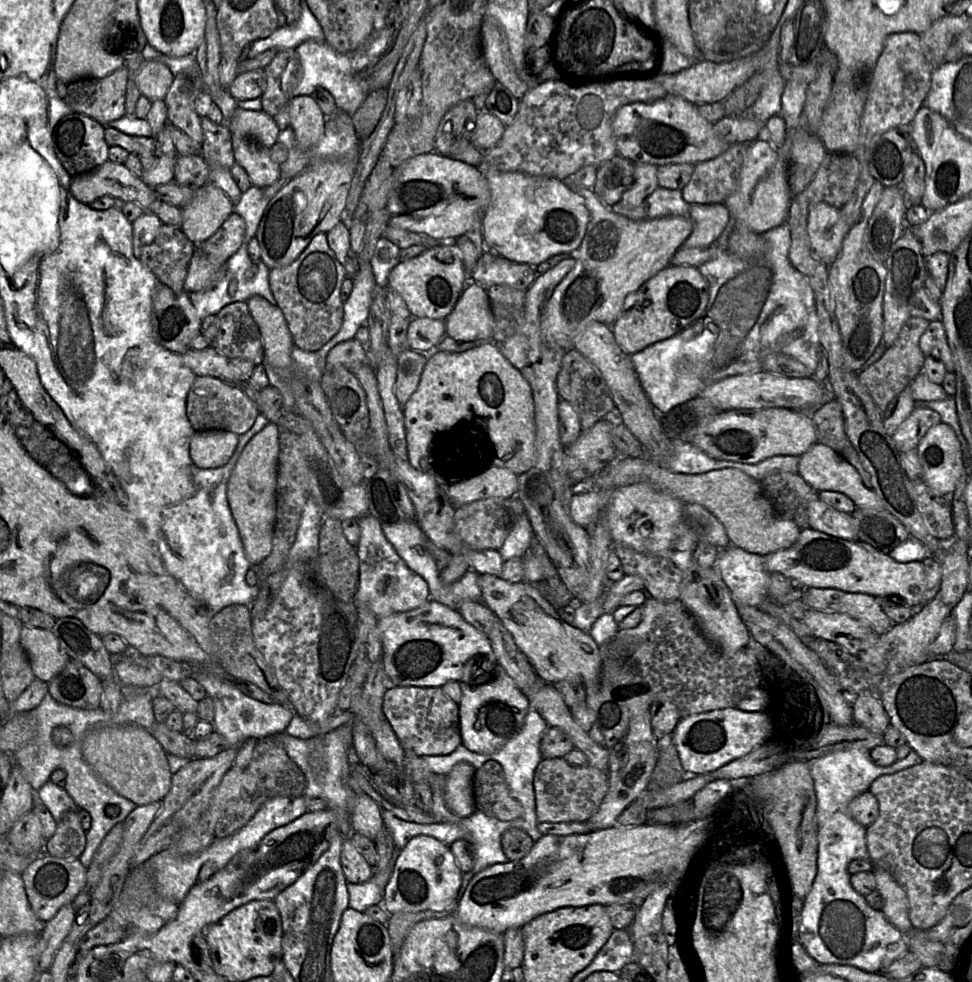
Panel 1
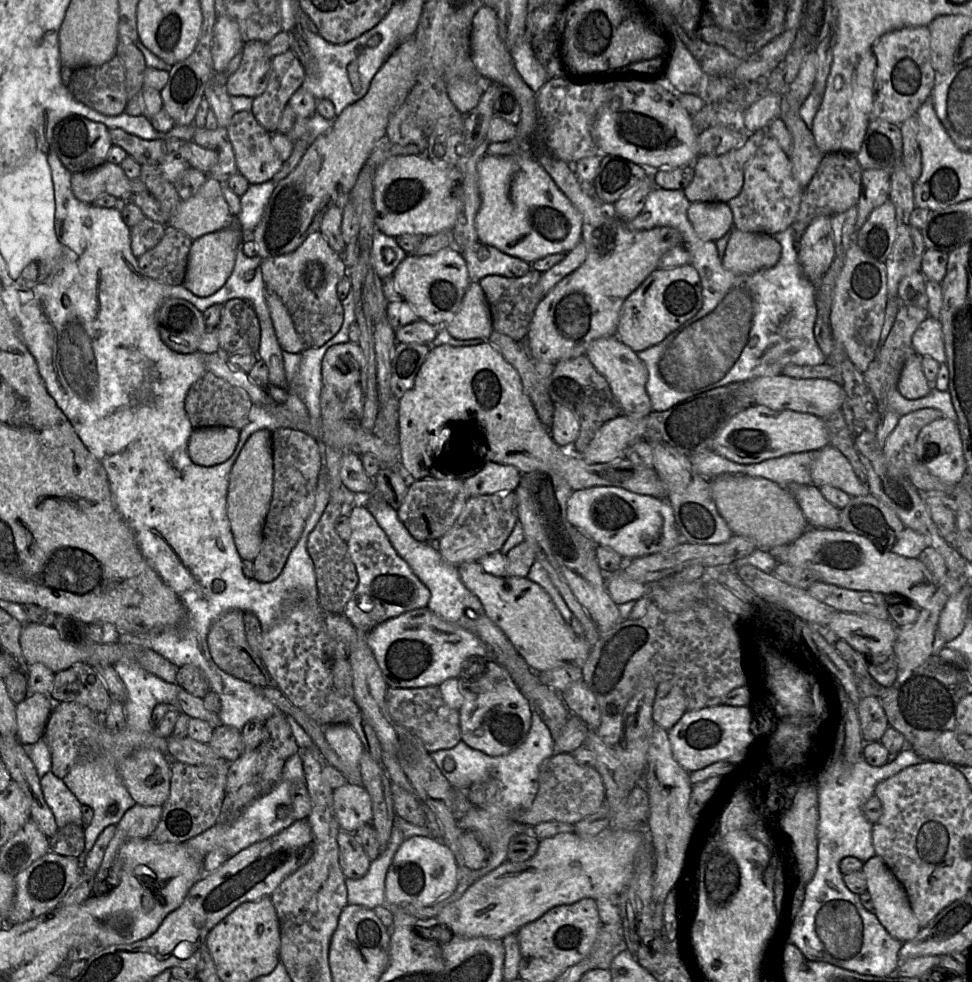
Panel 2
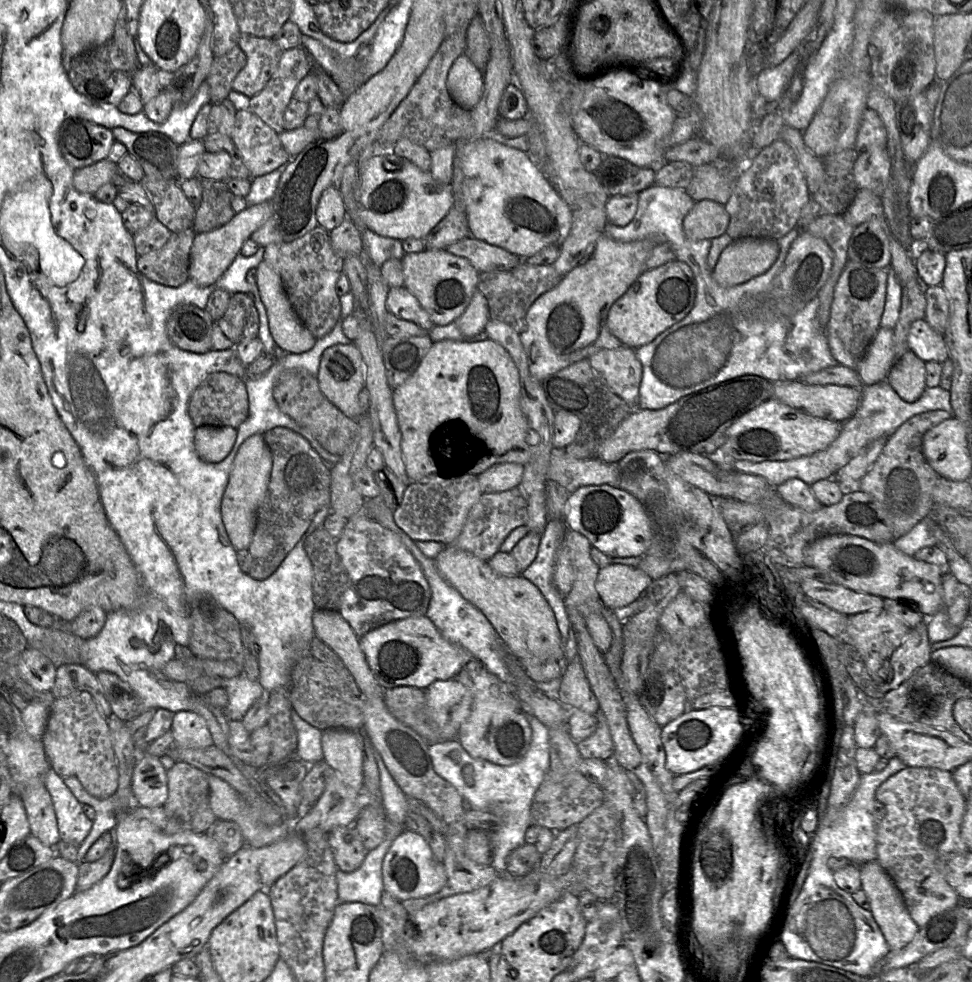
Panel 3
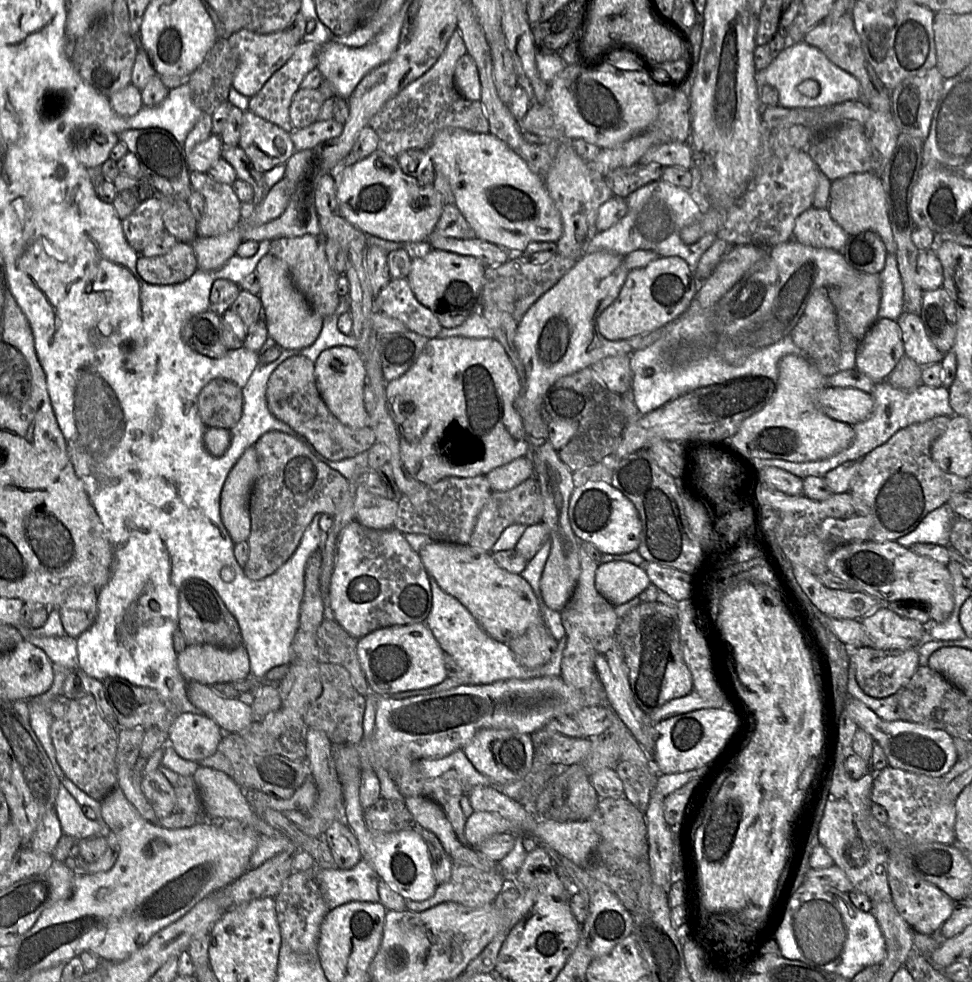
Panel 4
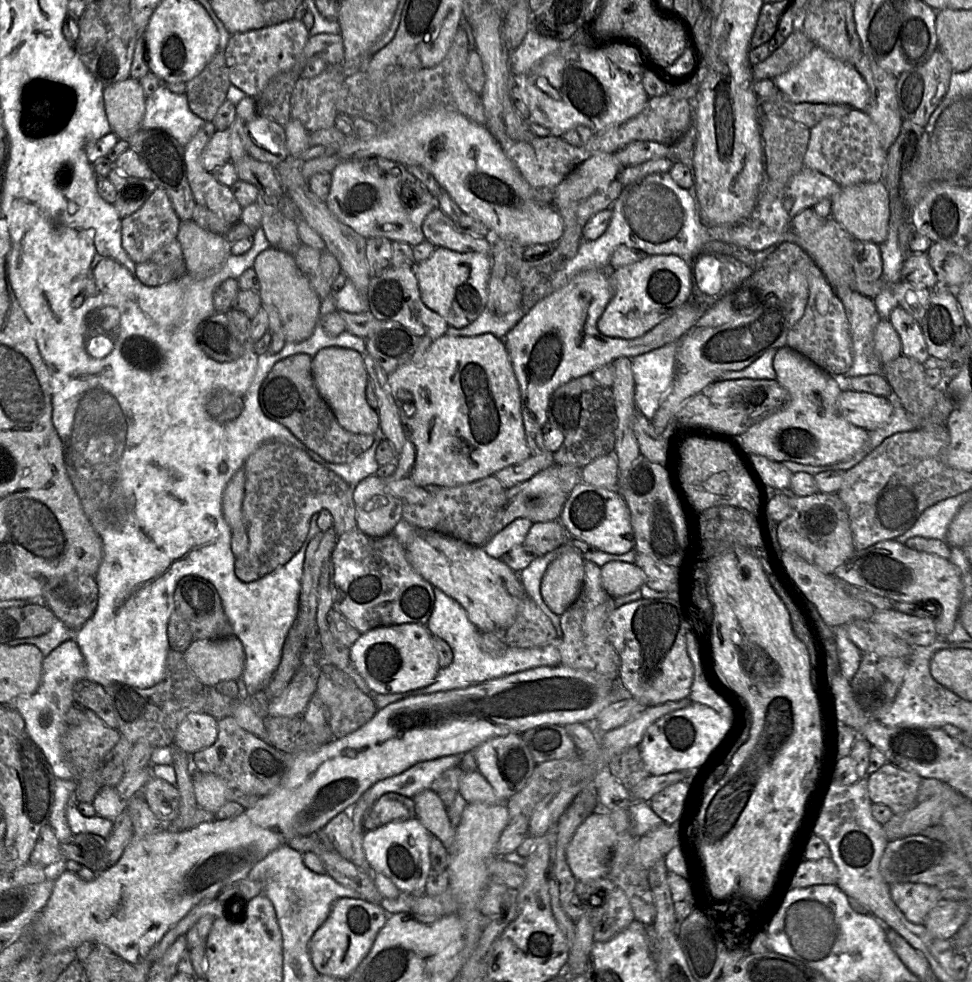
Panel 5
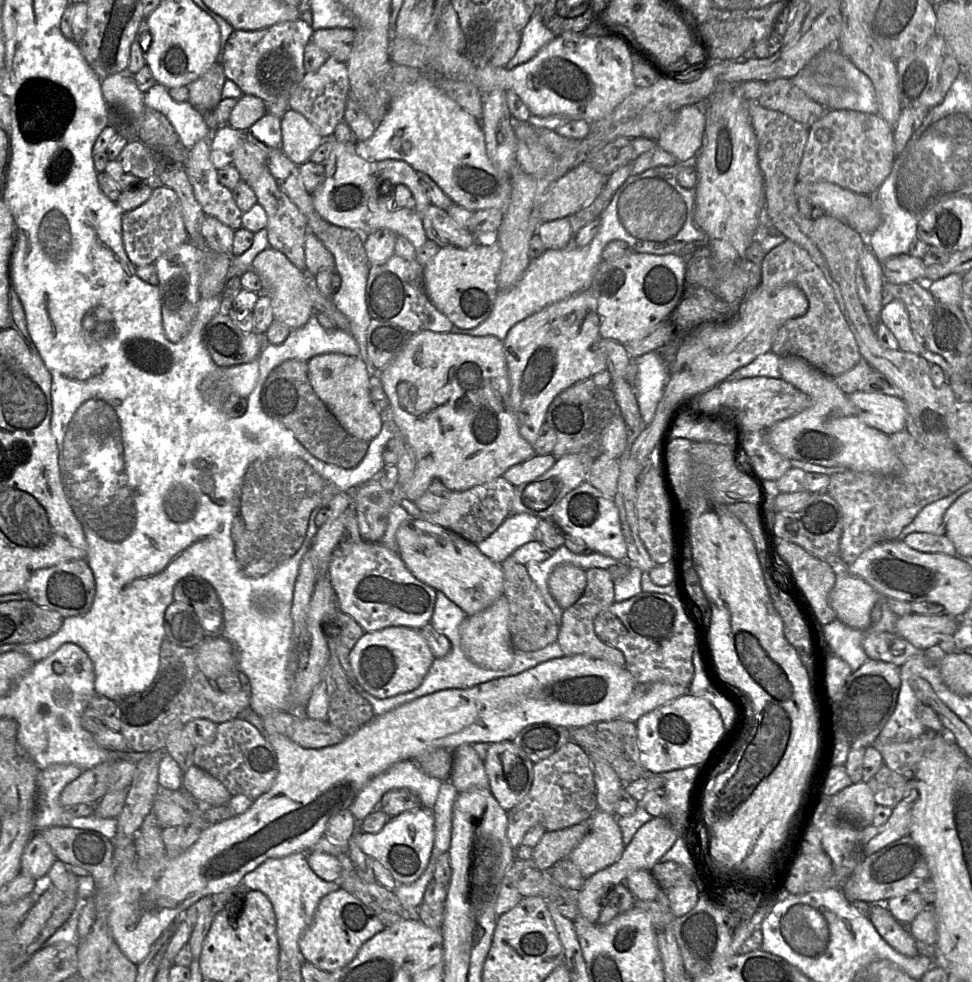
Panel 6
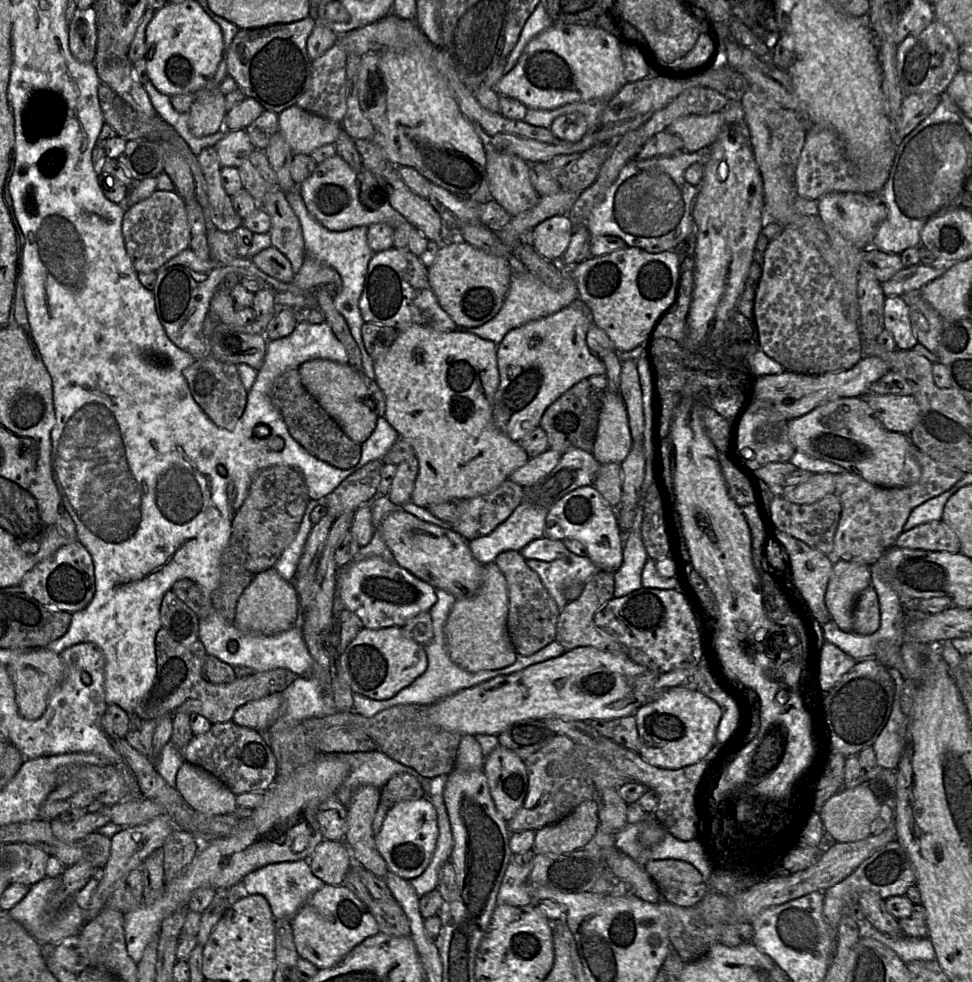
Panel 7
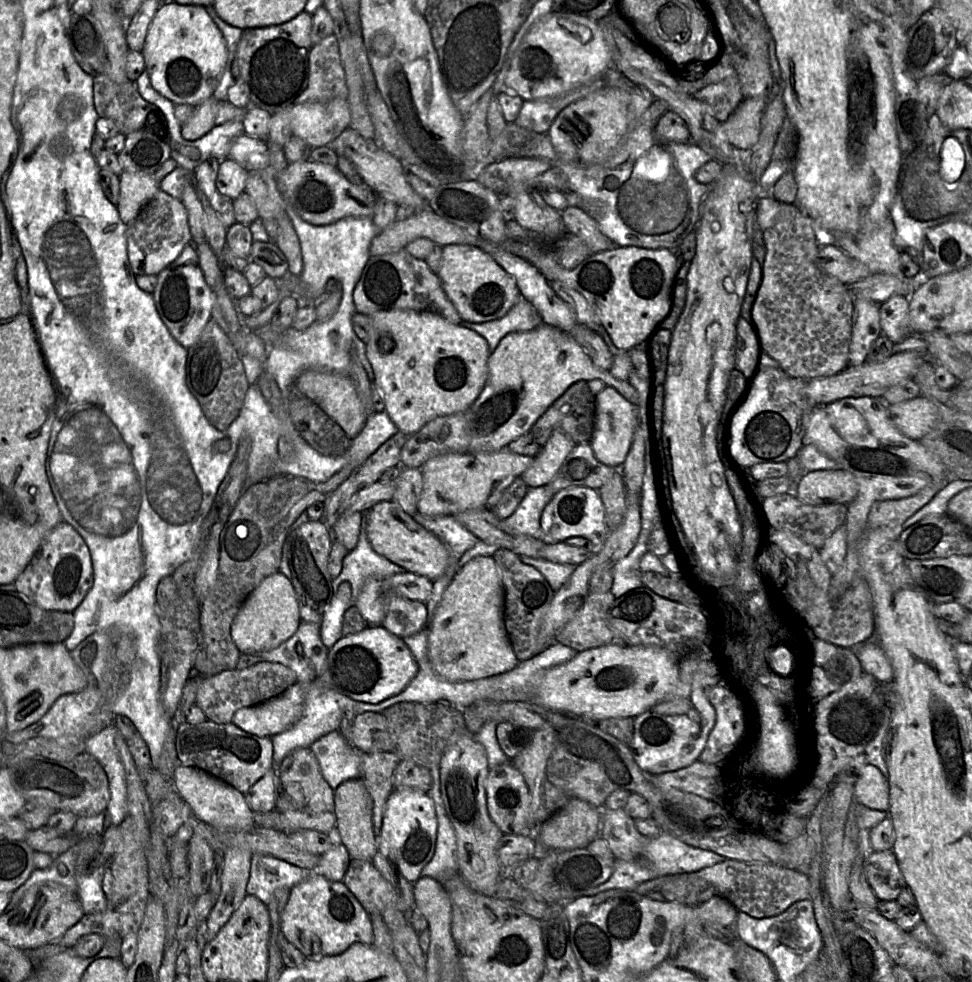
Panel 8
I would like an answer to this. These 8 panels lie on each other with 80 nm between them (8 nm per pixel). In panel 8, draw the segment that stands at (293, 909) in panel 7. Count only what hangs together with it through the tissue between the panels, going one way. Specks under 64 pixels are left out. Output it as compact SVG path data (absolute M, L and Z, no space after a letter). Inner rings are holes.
M255 852L251 857L246 891L268 904L277 889L291 889L304 880L309 872L285 860Z

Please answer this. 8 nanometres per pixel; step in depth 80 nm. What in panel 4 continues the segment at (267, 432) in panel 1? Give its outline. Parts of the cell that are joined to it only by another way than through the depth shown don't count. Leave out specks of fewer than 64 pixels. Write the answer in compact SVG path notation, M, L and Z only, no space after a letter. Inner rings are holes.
M254 446L248 447L230 470L220 496L220 515L232 541L246 541L251 532L249 498L259 464Z

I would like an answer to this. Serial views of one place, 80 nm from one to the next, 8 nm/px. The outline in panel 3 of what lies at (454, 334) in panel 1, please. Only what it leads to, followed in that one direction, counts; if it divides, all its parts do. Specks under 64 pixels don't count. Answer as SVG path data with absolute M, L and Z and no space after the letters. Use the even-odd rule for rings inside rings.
M477 289L464 312L452 323L455 323L459 331L465 337L474 337L485 330L486 324L490 319L490 313L485 296Z

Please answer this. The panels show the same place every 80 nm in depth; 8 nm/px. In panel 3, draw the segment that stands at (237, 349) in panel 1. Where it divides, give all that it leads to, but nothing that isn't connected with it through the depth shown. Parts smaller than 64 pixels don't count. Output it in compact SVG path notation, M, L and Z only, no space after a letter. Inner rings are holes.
M242 292L233 294L223 318L235 332L236 343L258 337L258 312L249 294Z

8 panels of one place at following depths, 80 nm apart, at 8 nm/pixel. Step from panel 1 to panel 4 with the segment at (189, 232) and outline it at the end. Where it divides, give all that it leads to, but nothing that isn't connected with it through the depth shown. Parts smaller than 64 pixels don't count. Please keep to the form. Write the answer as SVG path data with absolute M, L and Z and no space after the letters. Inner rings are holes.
M191 171L189 176L192 190L200 193L205 201L204 214L197 222L197 236L218 236L232 230L241 221L241 202L232 190L232 186L215 181L207 173Z

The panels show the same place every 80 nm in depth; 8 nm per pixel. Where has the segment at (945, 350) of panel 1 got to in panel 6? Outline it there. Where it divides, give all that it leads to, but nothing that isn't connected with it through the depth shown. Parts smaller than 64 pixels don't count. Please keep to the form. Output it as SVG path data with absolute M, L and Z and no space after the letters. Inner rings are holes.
M893 299L883 306L880 323L885 324L893 333L900 350L920 355L926 347L913 332L907 310L901 301Z

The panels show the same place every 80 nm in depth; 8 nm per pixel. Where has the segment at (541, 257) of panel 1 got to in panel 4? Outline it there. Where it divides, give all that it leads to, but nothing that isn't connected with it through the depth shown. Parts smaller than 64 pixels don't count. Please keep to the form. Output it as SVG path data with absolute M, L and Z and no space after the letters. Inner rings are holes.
M445 129L436 134L426 150L435 172L443 174L455 198L455 205L466 218L477 238L493 243L510 253L523 252L533 242L557 242L563 232L559 211L546 188L544 179L533 173L527 163L493 134Z

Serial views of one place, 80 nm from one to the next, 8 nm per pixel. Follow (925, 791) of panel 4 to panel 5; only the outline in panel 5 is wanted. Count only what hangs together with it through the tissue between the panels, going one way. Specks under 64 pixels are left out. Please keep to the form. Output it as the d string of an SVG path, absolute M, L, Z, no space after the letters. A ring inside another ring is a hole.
M886 763L868 777L868 791L873 804L889 807L893 814L905 812L913 804L922 777ZM921 883L892 884L890 893L906 919L916 925L923 925L928 913L943 898L938 888Z

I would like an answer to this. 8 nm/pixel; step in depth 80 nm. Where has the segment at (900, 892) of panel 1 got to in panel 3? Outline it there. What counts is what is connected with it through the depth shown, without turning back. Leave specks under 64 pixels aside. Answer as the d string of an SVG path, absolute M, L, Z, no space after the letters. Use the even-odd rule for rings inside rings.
M877 860L860 866L862 889L871 905L872 915L878 924L890 951L903 948L910 943L919 931L919 927L911 918L901 893Z

